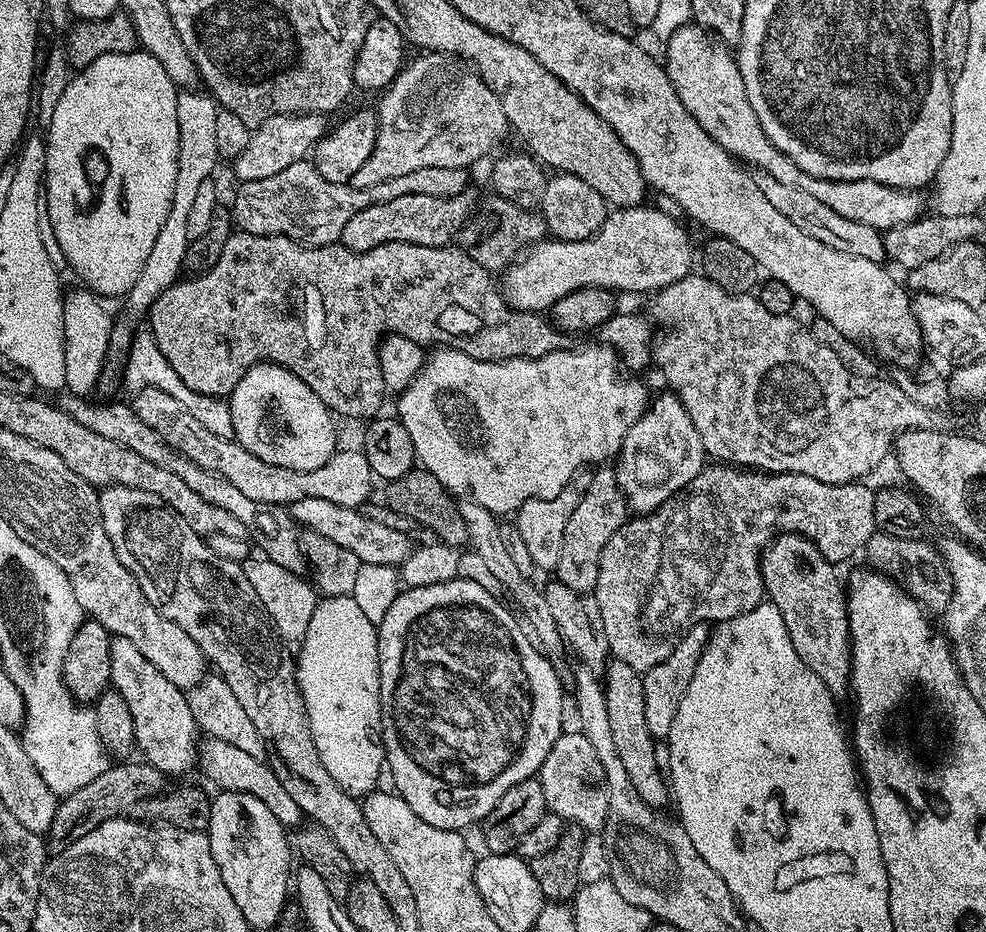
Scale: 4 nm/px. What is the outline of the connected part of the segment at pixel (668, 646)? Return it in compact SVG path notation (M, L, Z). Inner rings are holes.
M724 462L709 463L688 483L685 491L671 496L653 512L629 519L602 549L594 595L598 610L602 610L609 653L643 674L670 658L674 646L696 624L723 622L765 603L760 557L785 532L813 540L828 560L850 559L877 531L874 498L875 491L868 489L864 482L827 484L797 472L761 474Z

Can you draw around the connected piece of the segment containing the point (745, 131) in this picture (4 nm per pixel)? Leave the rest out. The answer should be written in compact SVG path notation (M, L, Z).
M695 22L683 24L667 40L666 48L668 60L663 61L664 70L682 106L686 106L698 126L702 126L702 130L706 130L706 134L710 134L710 138L714 138L714 142L718 142L718 146L735 156L737 161L750 164L753 167L751 169L756 172L770 174L778 182L810 193L824 205L833 208L837 214L850 218L850 222L874 226L881 234L891 228L913 223L922 216L925 209L920 201L919 191L891 188L882 182L869 180L814 178L814 174L806 174L806 170L786 158L786 154L782 154L782 150L778 150L778 146L774 146L770 138L766 138L766 130L762 130L762 122L758 122L758 114L754 114L754 106L750 106L750 98L746 98L746 82L742 82L735 55L727 43L713 39L709 29L702 28Z

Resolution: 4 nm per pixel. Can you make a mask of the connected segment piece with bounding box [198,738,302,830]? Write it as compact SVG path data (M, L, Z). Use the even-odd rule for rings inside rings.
M208 738L199 745L198 764L201 769L204 767L209 782L217 784L215 787L219 791L252 794L254 798L266 802L266 807L274 813L274 818L278 818L278 822L284 824L285 829L295 829L301 823L302 813L298 802L294 802L294 798L290 798L289 792L283 788L282 782L278 782L271 763L250 758L250 754L238 750L238 746L230 746L228 742Z

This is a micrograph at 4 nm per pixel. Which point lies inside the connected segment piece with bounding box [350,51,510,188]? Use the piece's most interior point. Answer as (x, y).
(438, 111)

